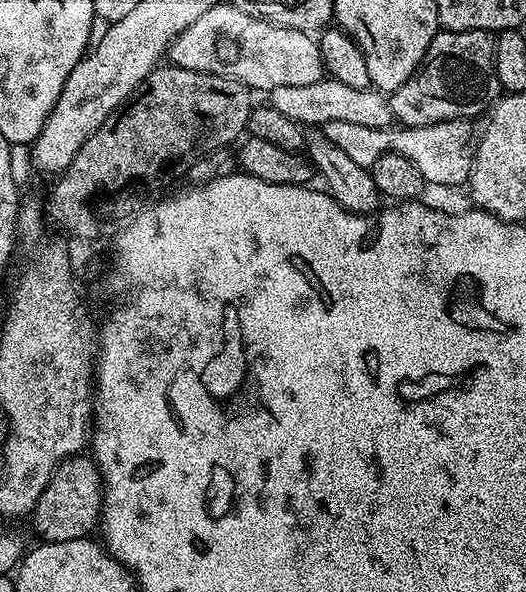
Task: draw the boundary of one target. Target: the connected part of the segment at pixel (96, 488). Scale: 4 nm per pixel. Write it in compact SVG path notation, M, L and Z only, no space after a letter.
M76 455L63 461L47 481L45 491L37 499L29 514L31 525L40 542L65 543L96 532L103 511L103 479L94 460L87 455Z

